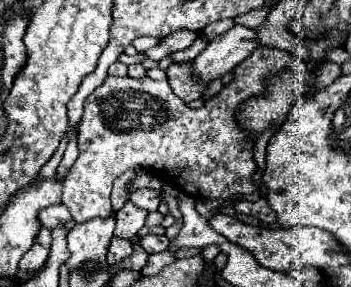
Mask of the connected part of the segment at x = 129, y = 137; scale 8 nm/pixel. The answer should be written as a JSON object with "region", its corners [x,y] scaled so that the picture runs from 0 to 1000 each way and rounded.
{"region":[[[735,164],[667,233],[672,275],[570,380],[547,380],[501,338],[473,275],[302,268],[245,345],[222,436],[228,547],[182,638],[177,707],[199,728],[211,777],[228,784],[268,756],[308,756],[319,742],[319,638],[365,589],[439,603],[484,652],[558,693],[650,693],[672,672],[724,672],[729,652],[712,631],[729,596],[724,477],[678,429],[672,387],[712,338],[746,331],[764,303],[764,268],[803,247],[832,247],[872,289],[889,275],[877,226],[832,185]]]}

